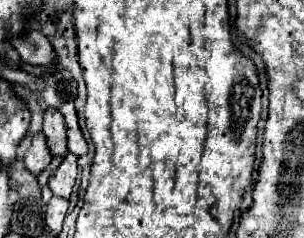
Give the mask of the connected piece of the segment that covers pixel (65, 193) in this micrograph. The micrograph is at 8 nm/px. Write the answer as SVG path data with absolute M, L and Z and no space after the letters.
M74 154L62 156L62 164L50 174L48 186L54 192L54 196L70 198L74 182L76 182L76 172L78 172L76 160L78 160L78 156L74 156Z

